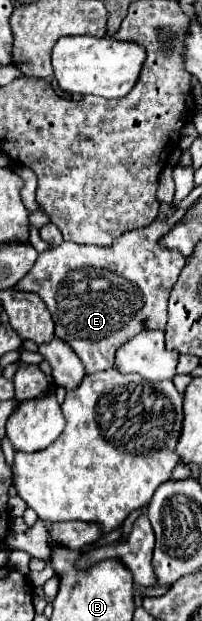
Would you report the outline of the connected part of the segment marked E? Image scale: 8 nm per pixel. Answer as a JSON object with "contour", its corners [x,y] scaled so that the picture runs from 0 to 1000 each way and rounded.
{"contour":[[[752,356],[703,369],[663,369],[584,382],[564,395],[545,395],[535,401],[376,391],[307,391],[287,398],[248,398],[188,411],[178,430],[158,430],[139,443],[79,456],[89,465],[168,469],[218,481],[277,520],[277,543],[297,543],[366,562],[366,568],[416,585],[436,604],[564,591],[574,562],[634,546],[653,546],[683,533],[822,527],[832,475],[842,465],[861,462],[861,452],[881,449],[891,436],[921,427],[921,417],[881,404],[812,401],[782,395],[782,385],[832,372],[842,372],[832,359]]]}

